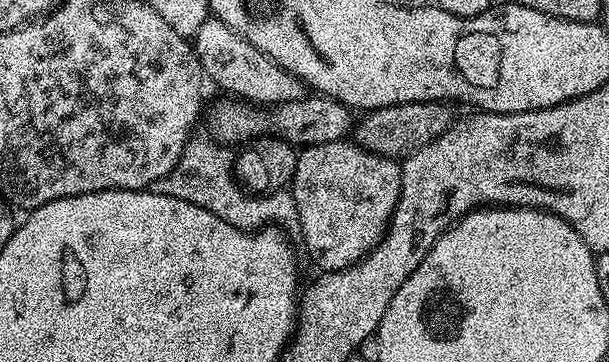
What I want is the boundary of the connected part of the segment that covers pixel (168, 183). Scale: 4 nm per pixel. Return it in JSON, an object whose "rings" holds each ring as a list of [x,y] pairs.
{"rings":[[[193,137],[184,146],[182,157],[166,177],[154,181],[150,188],[166,197],[178,197],[178,201],[190,201],[190,205],[222,217],[226,225],[234,225],[243,231],[259,231],[269,225],[285,225],[296,219],[296,202],[291,193],[253,195],[245,191],[236,178],[236,155],[231,146],[217,142],[212,137]]]}

